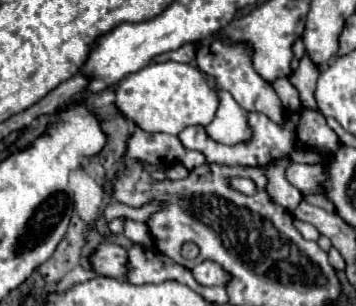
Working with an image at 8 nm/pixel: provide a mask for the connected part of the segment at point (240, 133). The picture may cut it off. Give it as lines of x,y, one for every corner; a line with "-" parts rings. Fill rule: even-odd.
219,89
219,111
215,119
207,125
207,135
215,139
217,143
243,143
243,139
251,139
251,127
247,127
247,111
233,99
233,95
225,89

